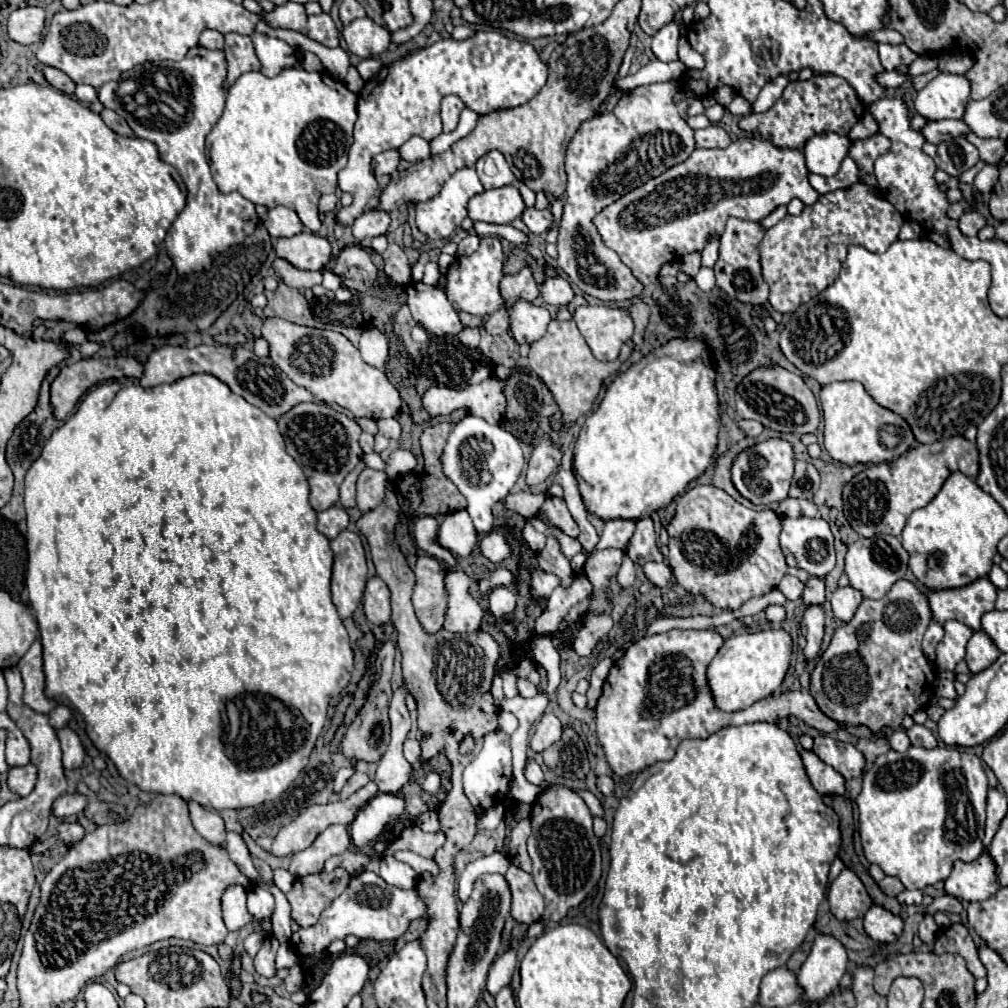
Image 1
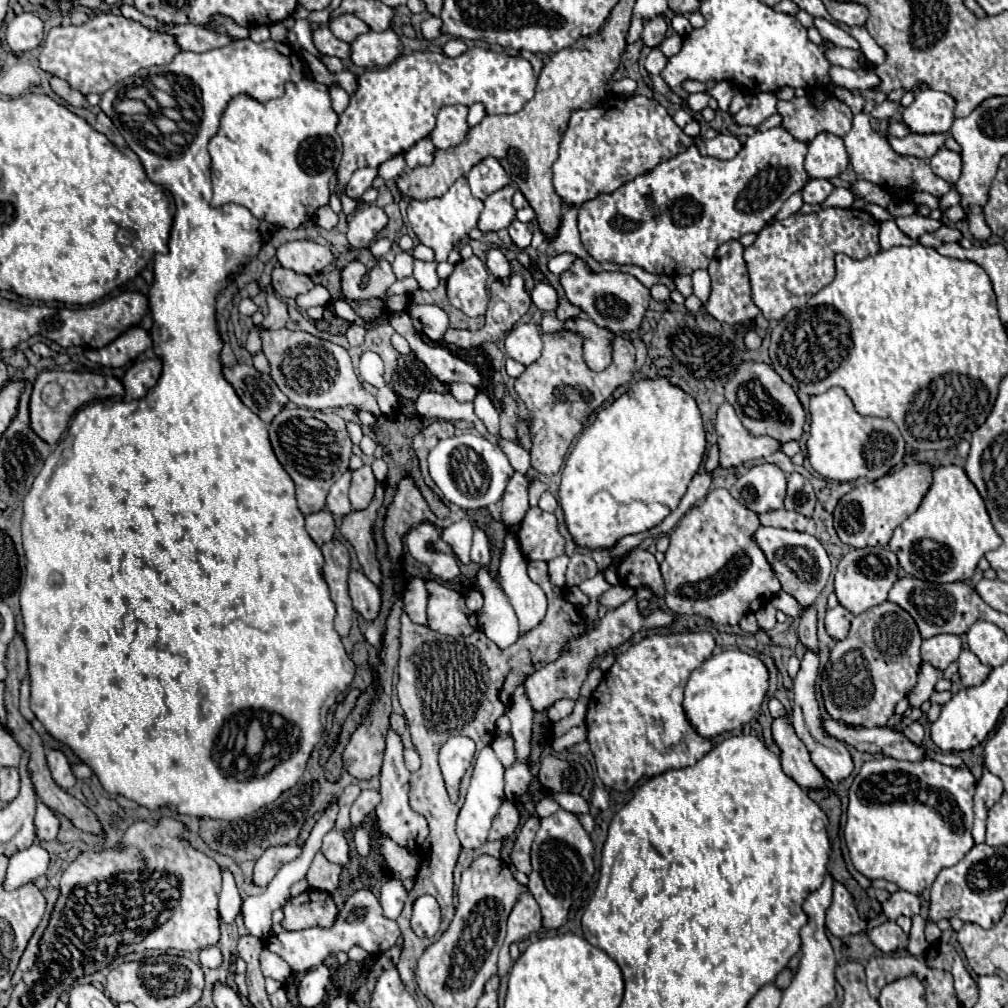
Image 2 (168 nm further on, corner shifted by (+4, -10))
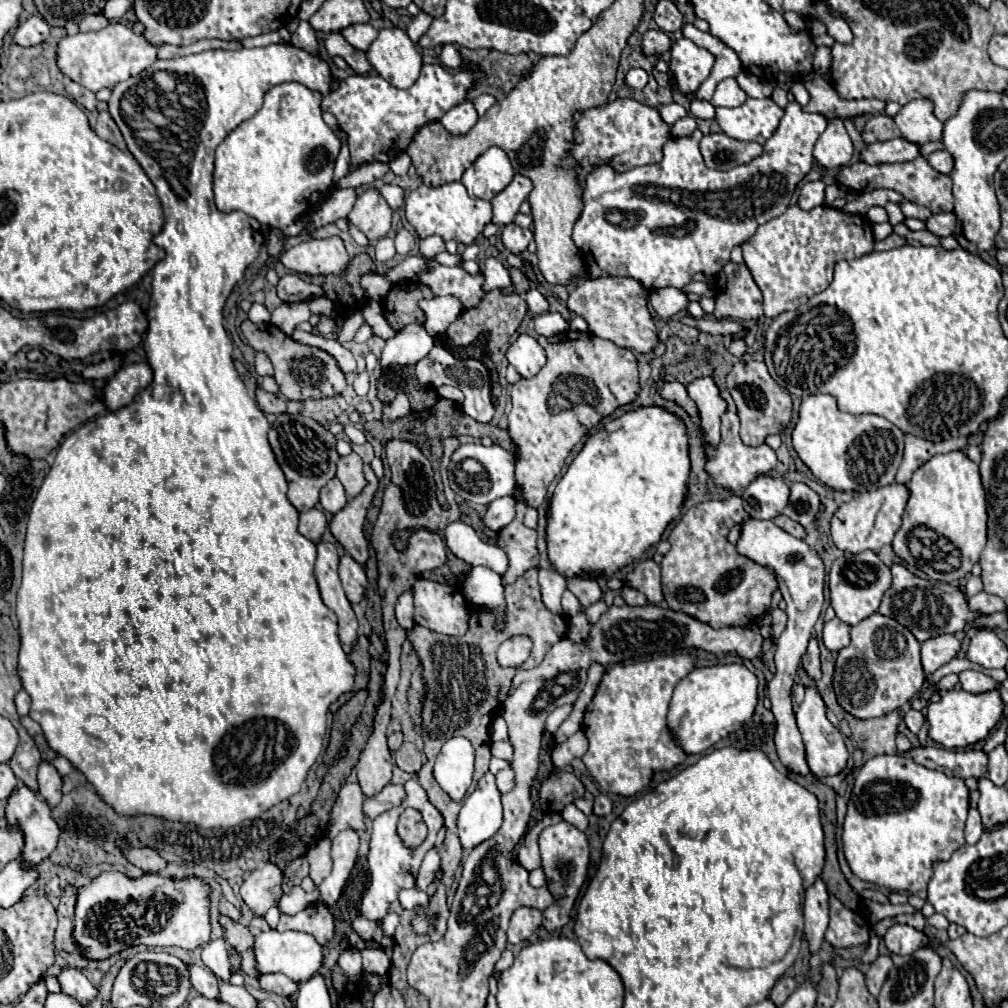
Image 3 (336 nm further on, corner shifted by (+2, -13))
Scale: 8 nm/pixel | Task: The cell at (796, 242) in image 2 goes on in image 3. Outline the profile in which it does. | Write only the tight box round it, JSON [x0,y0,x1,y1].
[741,206,873,318]

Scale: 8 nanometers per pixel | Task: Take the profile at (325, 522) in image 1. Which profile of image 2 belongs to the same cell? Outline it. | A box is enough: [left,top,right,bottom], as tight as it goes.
[305,509,335,547]

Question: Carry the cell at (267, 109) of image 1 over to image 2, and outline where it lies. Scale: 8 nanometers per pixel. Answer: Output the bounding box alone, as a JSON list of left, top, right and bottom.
[209,79,343,229]

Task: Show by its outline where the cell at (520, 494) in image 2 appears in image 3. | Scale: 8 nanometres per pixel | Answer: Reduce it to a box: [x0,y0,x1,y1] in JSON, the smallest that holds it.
[483,496,515,532]

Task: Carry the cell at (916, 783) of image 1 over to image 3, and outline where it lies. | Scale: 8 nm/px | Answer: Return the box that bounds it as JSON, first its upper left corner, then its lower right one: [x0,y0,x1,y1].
[843,754,969,894]

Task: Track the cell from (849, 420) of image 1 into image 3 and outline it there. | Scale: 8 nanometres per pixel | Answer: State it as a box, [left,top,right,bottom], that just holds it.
[791,394,903,492]

